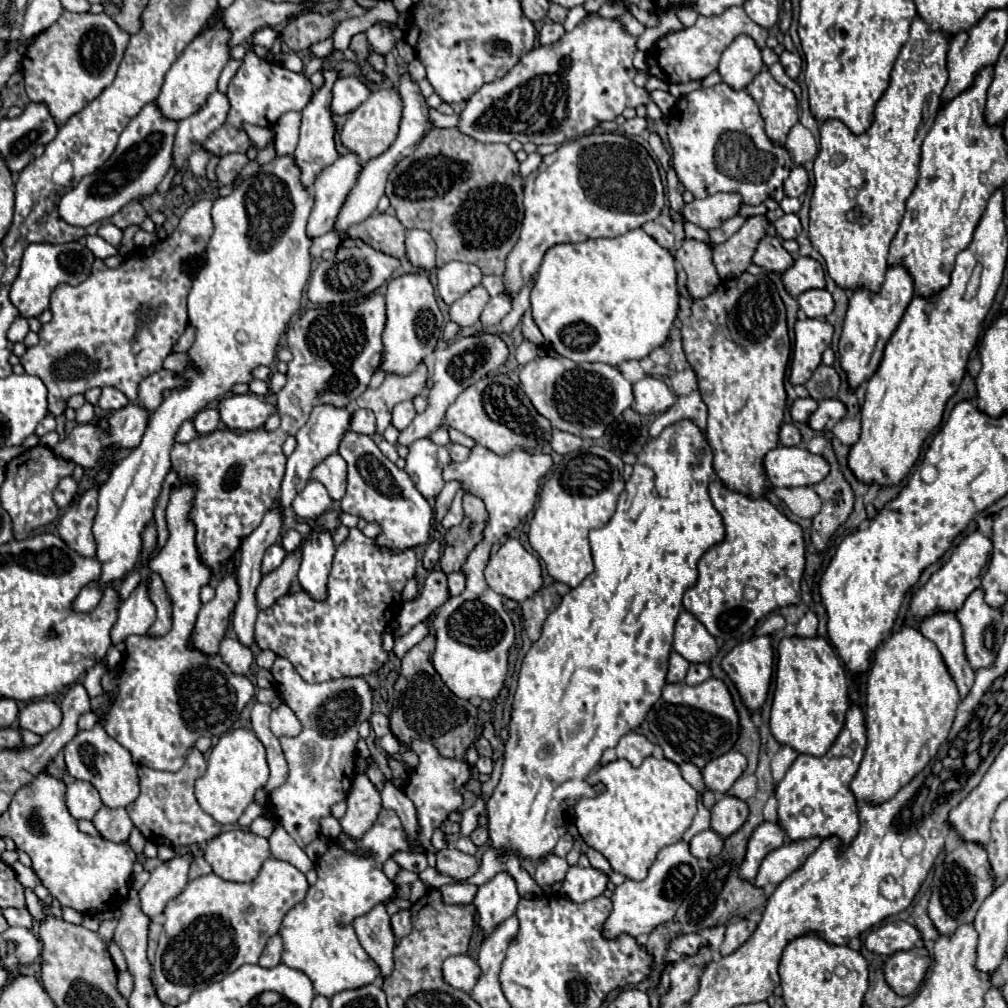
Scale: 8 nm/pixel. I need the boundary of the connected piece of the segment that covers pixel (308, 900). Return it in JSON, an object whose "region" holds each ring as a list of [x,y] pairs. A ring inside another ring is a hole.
{"region":[[[382,808],[374,826],[360,840],[352,840],[356,844],[356,852],[346,850],[338,840],[328,844],[328,850],[316,860],[316,884],[310,886],[300,904],[288,910],[280,928],[280,936],[284,940],[282,962],[304,972],[318,994],[332,998],[342,990],[366,986],[380,974],[376,962],[372,962],[358,944],[352,922],[392,898],[396,886],[382,872],[382,864],[392,854],[408,850],[404,840],[408,840],[408,834],[396,812]]]}

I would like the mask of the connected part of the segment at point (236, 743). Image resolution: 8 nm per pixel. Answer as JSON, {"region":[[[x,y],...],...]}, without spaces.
{"region":[[[238,728],[224,734],[218,744],[212,748],[208,758],[208,770],[196,782],[196,798],[204,812],[216,818],[220,824],[234,824],[246,806],[254,800],[258,788],[264,788],[268,782],[268,762],[264,744],[252,730]]]}

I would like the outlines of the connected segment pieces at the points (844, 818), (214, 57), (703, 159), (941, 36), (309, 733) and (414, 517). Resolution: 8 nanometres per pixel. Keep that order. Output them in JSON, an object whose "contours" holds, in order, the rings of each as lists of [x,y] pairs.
{"contours":[[[[852,706],[846,714],[846,726],[832,744],[832,748],[816,758],[800,754],[790,766],[782,782],[776,786],[778,800],[778,824],[788,834],[792,842],[808,838],[832,838],[836,836],[842,842],[842,850],[848,848],[852,838],[858,832],[858,806],[848,790],[858,766],[862,762],[866,748],[866,728],[864,712],[858,706]]],[[[218,8],[214,12],[214,24],[200,30],[196,34],[196,38],[186,46],[186,50],[178,56],[178,60],[170,66],[170,70],[166,72],[164,84],[162,84],[162,92],[156,100],[156,104],[160,106],[160,110],[164,110],[164,116],[172,118],[172,120],[180,120],[180,118],[188,118],[188,114],[194,114],[208,98],[208,94],[212,94],[216,90],[218,78],[222,68],[228,64],[230,60],[230,30],[222,24],[222,8]]],[[[716,84],[712,88],[698,88],[682,96],[668,116],[668,144],[672,148],[672,166],[678,182],[694,194],[694,198],[706,198],[716,192],[736,192],[746,206],[758,206],[766,202],[778,186],[788,178],[792,160],[786,148],[776,146],[764,132],[764,120],[760,118],[756,102],[746,90],[734,90],[728,84]]],[[[914,18],[910,26],[910,38],[896,58],[892,68],[890,86],[874,106],[874,120],[862,134],[854,134],[840,120],[824,120],[820,124],[820,152],[814,160],[814,194],[810,202],[810,242],[822,254],[828,274],[834,282],[846,290],[866,286],[876,292],[888,268],[888,248],[904,216],[904,206],[918,182],[920,146],[924,136],[934,124],[940,108],[942,90],[948,82],[946,56],[948,56],[950,34],[932,32],[930,24]]],[[[276,658],[270,672],[274,676],[278,696],[300,720],[302,732],[294,738],[280,738],[290,774],[288,780],[268,796],[268,812],[274,814],[296,844],[304,848],[316,840],[318,820],[330,814],[332,804],[342,802],[348,796],[356,776],[356,742],[360,738],[358,726],[364,720],[370,720],[372,714],[372,688],[362,676],[308,684],[284,658]]],[[[348,432],[340,444],[342,458],[348,464],[348,490],[340,502],[342,512],[356,514],[366,522],[376,522],[382,530],[376,536],[378,548],[404,552],[408,548],[426,546],[430,542],[434,510],[428,500],[416,490],[406,470],[390,462],[370,436]]]]}

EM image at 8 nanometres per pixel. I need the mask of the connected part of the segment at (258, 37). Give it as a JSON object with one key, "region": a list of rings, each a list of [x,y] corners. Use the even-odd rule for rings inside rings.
{"region":[[[262,28],[260,32],[254,34],[254,40],[252,40],[252,42],[254,42],[256,46],[262,46],[262,48],[268,48],[268,50],[270,50],[270,46],[274,44],[276,38],[278,38],[278,34],[276,34],[272,28]]]}

